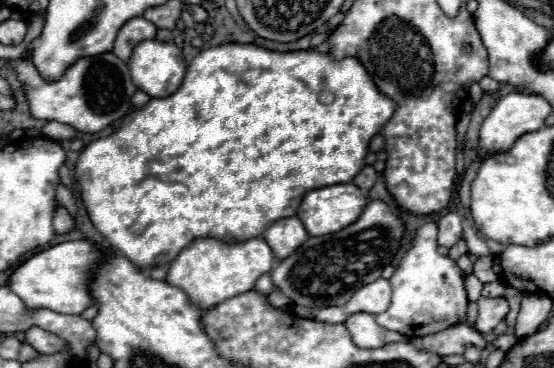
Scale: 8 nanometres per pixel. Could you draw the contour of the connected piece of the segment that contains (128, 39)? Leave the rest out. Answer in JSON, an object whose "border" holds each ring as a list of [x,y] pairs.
{"border":[[[134,17],[128,23],[124,23],[124,27],[118,31],[112,51],[120,55],[120,59],[128,61],[132,47],[136,47],[136,43],[144,39],[152,39],[154,35],[156,35],[156,27],[150,21],[146,21],[144,17]]]}

